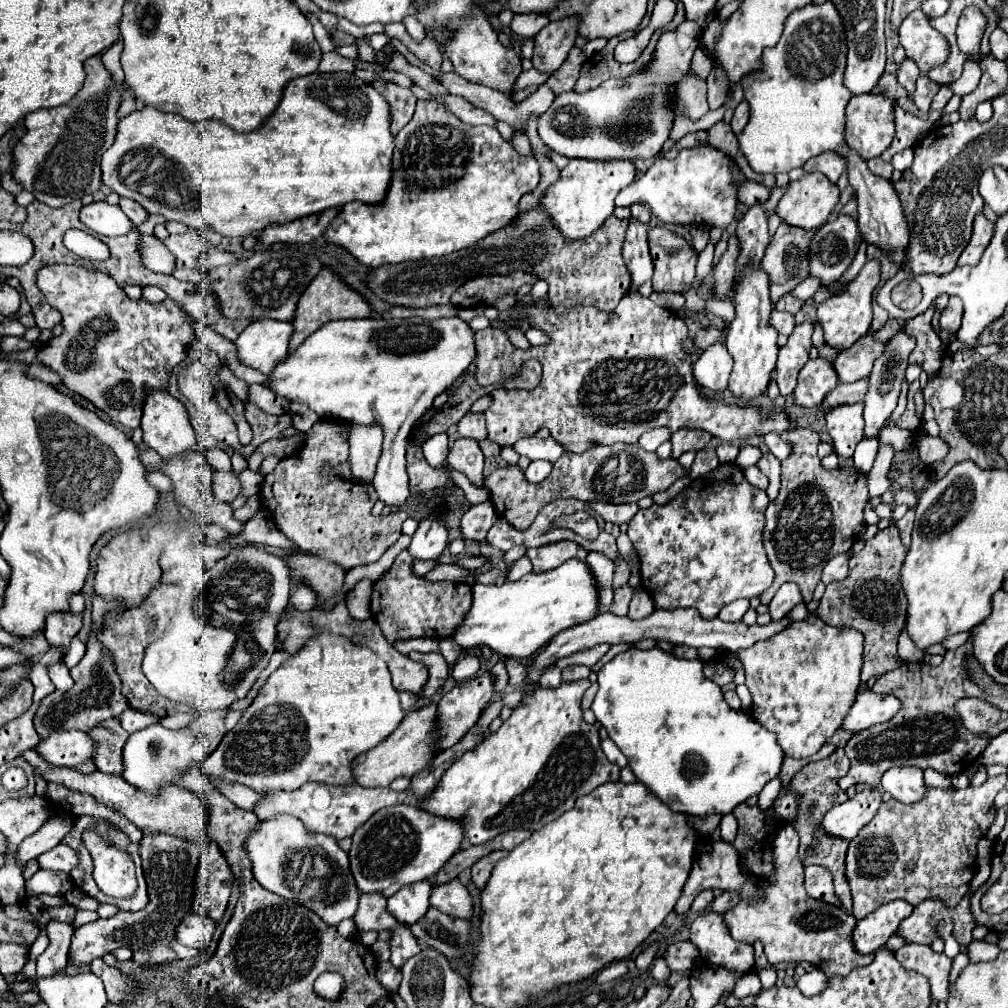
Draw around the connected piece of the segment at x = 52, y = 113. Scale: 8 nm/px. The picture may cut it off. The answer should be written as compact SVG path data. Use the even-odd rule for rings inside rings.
M90 57L84 63L84 71L86 81L74 95L74 101L56 109L40 109L24 117L26 135L14 149L12 177L50 207L62 207L82 195L100 191L100 157L116 135L116 111L124 91L112 81L98 57Z

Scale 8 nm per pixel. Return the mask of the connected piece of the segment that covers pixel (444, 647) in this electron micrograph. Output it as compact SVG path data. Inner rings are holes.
M452 638L440 640L439 647L446 662L451 665L456 663L462 653L460 647L454 643Z

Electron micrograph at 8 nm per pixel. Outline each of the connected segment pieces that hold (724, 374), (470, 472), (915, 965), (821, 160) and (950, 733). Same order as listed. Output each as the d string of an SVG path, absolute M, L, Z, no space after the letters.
M722 343L708 347L694 365L694 377L698 385L714 393L722 393L726 389L730 371L732 371L732 357Z
M456 439L456 443L450 447L448 465L460 473L464 473L470 483L480 485L482 483L482 469L484 469L484 455L476 441L472 439Z
M904 945L896 951L896 959L902 967L912 969L928 979L934 1001L948 999L948 977L952 959L948 959L944 953L934 953L928 945Z
M822 153L814 159L810 159L806 165L804 165L804 173L814 173L814 171L820 171L828 177L828 181L836 183L840 179L840 175L844 173L846 169L846 161L842 157L836 157L834 153Z
M964 643L962 647L958 647L956 651L946 651L944 661L940 667L930 667L926 663L902 663L898 669L880 675L878 683L872 687L872 691L877 694L891 694L900 699L902 707L898 711L896 717L892 717L890 721L882 723L882 725L874 725L868 731L860 731L856 735L852 735L852 739L846 745L846 755L850 759L850 771L848 777L854 779L854 783L864 783L870 787L878 787L880 785L880 777L884 775L884 771L892 769L892 767L900 767L900 765L910 765L910 767L918 767L918 769L934 769L938 773L944 775L956 775L956 773L964 773L968 771L976 759L980 757L980 753L986 749L986 745L990 743L990 739L986 735L974 735L972 731L968 731L960 717L954 711L954 703L958 699L964 697L976 697L976 699L984 699L990 701L994 699L992 695L980 691L980 687L976 687L964 667L964 657L972 655L972 643Z

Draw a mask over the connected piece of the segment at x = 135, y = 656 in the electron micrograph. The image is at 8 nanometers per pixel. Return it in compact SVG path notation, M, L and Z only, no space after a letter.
M160 583L152 593L150 597L146 597L138 607L132 607L132 609L126 609L122 611L122 617L120 617L120 627L116 627L116 613L108 613L106 615L106 621L104 621L104 631L100 633L100 643L104 647L110 649L110 653L116 657L116 671L122 679L122 695L128 697L128 703L132 709L138 709L138 711L144 711L144 713L152 713L152 715L158 715L158 717L168 717L168 715L174 715L174 713L192 713L192 709L188 709L186 705L180 705L180 703L174 703L174 701L168 701L166 697L160 697L156 693L156 689L152 689L150 681L144 677L142 673L142 659L144 659L144 649L156 641L158 637L162 637L164 629L168 627L172 615L176 613L176 605L178 605L178 597L180 597L180 591L182 587L180 585L166 585L166 583Z

